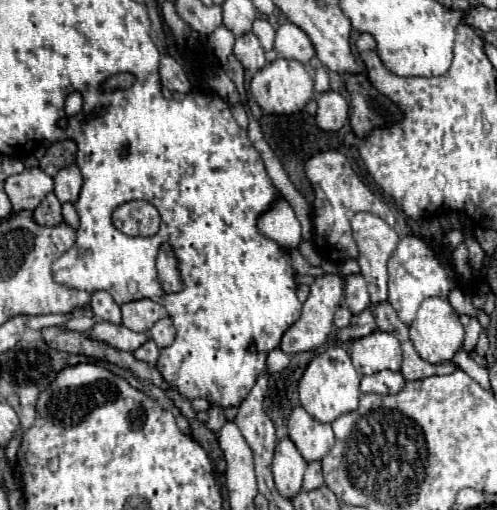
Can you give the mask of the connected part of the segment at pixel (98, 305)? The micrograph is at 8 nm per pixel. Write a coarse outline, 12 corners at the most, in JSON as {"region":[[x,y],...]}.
{"region":[[106,291],[92,295],[94,317],[120,325],[120,307]]}

